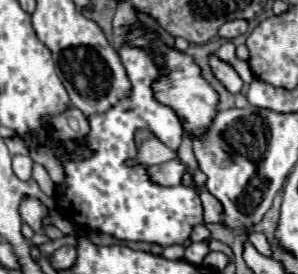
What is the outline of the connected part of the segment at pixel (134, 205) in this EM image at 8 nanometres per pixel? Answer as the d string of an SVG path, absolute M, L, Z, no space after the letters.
M120 44L118 56L126 68L132 90L110 110L88 116L90 132L74 144L86 146L90 150L90 156L84 160L62 160L64 180L56 188L56 208L70 222L104 232L116 240L150 242L160 246L184 244L192 228L202 224L202 200L196 190L184 186L158 186L156 182L152 182L146 166L126 164L138 154L138 146L134 140L136 130L146 128L162 144L178 150L184 132L182 122L170 106L164 106L154 98L152 86L158 80L158 68L154 66L152 58L142 48L134 48L128 44Z

